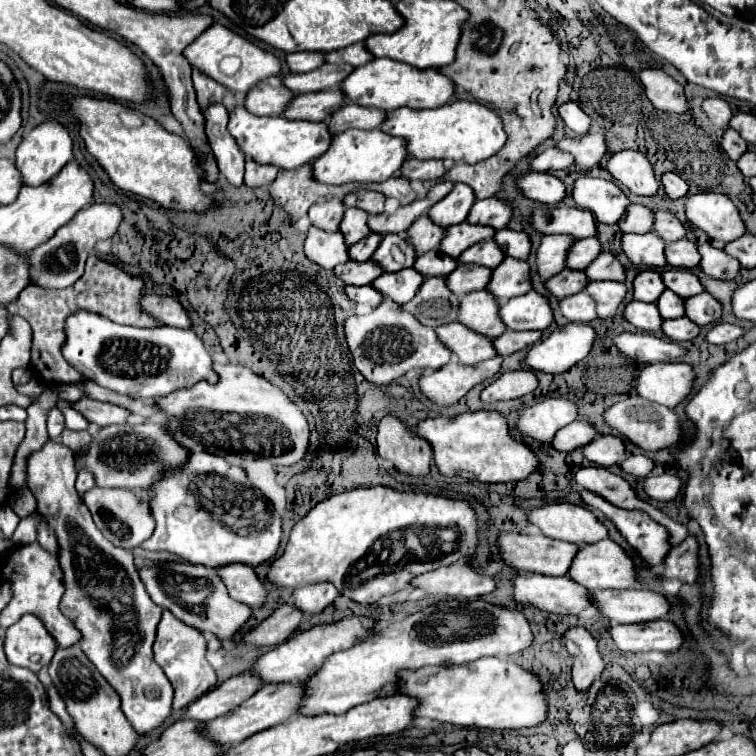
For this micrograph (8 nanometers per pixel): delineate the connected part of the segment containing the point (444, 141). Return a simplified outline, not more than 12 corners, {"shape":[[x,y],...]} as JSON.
{"shape":[[483,103],[389,111],[379,129],[415,159],[469,165],[507,141]]}

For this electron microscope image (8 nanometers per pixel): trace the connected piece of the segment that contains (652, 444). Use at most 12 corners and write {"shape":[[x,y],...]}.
{"shape":[[637,395],[603,419],[645,451],[683,437],[679,417]]}

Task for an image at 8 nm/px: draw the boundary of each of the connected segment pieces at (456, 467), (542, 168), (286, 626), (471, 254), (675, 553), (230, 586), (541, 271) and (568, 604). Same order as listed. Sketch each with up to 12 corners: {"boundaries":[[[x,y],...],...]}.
{"boundaries":[[[497,411],[425,419],[445,477],[527,479],[533,451]],[[545,149],[531,163],[531,171],[549,173],[573,167],[569,153]],[[281,605],[237,643],[279,645],[295,633],[303,613]],[[491,241],[475,243],[459,263],[473,263],[495,269],[503,251]],[[697,541],[669,549],[661,579],[697,579]],[[249,565],[219,567],[229,595],[251,609],[263,605],[265,585]],[[547,235],[537,249],[537,275],[549,279],[565,269],[575,239]],[[567,575],[513,577],[513,601],[555,615],[589,607]]]}

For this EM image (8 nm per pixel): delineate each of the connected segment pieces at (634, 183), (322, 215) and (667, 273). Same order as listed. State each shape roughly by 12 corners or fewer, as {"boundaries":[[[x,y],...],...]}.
{"boundaries":[[[619,151],[607,171],[635,195],[661,185],[639,151]],[[329,199],[309,209],[313,227],[337,231],[345,205]],[[687,269],[661,271],[665,287],[683,299],[705,291]]]}

